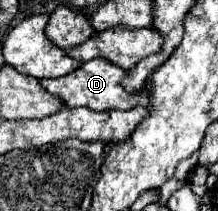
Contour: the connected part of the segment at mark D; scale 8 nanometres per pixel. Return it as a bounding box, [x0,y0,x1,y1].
[42,59,150,111]

